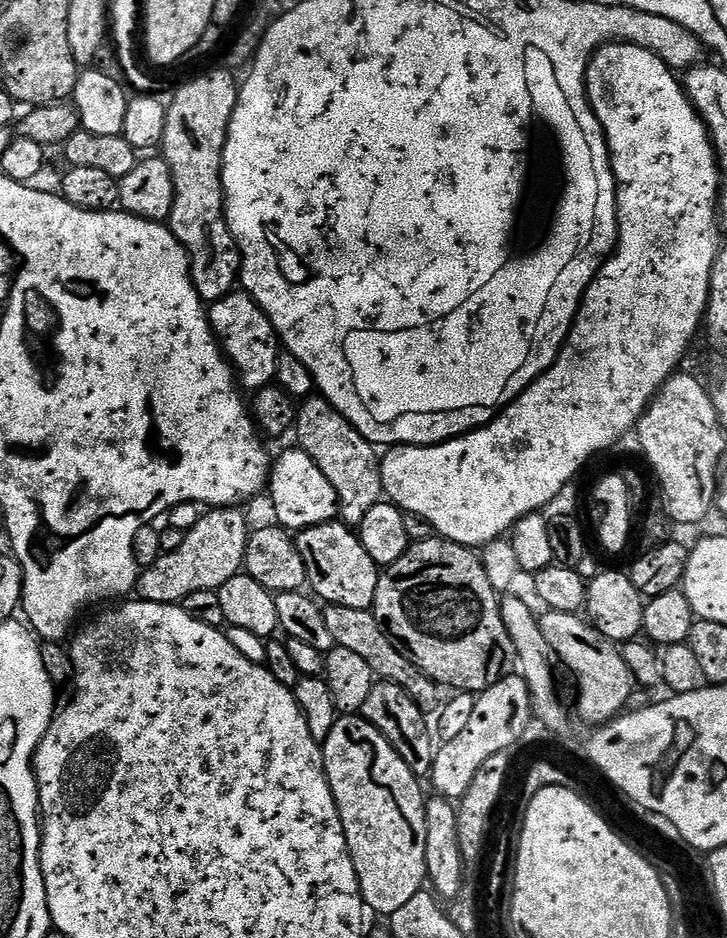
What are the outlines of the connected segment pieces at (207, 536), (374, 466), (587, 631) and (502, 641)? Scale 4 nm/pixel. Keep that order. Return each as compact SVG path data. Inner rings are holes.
M236 506L205 511L198 526L184 533L178 550L164 553L153 566L139 573L134 584L137 597L159 604L177 604L198 590L217 591L230 578L239 575L250 535L248 520L240 512L243 511Z
M313 394L297 409L294 437L297 445L313 458L338 494L341 521L349 527L359 527L371 506L381 503L380 456L375 445L358 433L354 425L327 399Z
M545 611L539 617L542 626L542 634L546 634L546 642L552 648L555 659L560 660L572 671L572 676L576 679L576 712L591 726L603 726L610 720L615 720L617 716L625 711L628 699L632 696L634 681L630 674L630 666L622 658L620 648L613 641L604 637L596 625L589 622L583 615L574 612L553 612Z
M433 538L409 543L406 554L381 571L374 615L408 659L431 680L445 689L457 688L460 692L479 694L505 675L507 668L504 667L514 656L512 639L506 630L506 622L502 622L500 601L501 597L487 577L483 559L473 549L453 540Z

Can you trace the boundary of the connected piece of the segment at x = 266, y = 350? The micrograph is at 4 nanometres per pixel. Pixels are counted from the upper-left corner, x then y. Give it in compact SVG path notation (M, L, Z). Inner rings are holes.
M233 290L230 295L223 296L221 300L216 300L207 305L206 315L225 357L230 361L239 383L245 389L247 389L246 387L249 390L264 388L267 384L275 381L276 367L278 366L282 345L276 335L274 326L270 322L270 318L261 310L258 302L254 302L252 295L243 290Z

